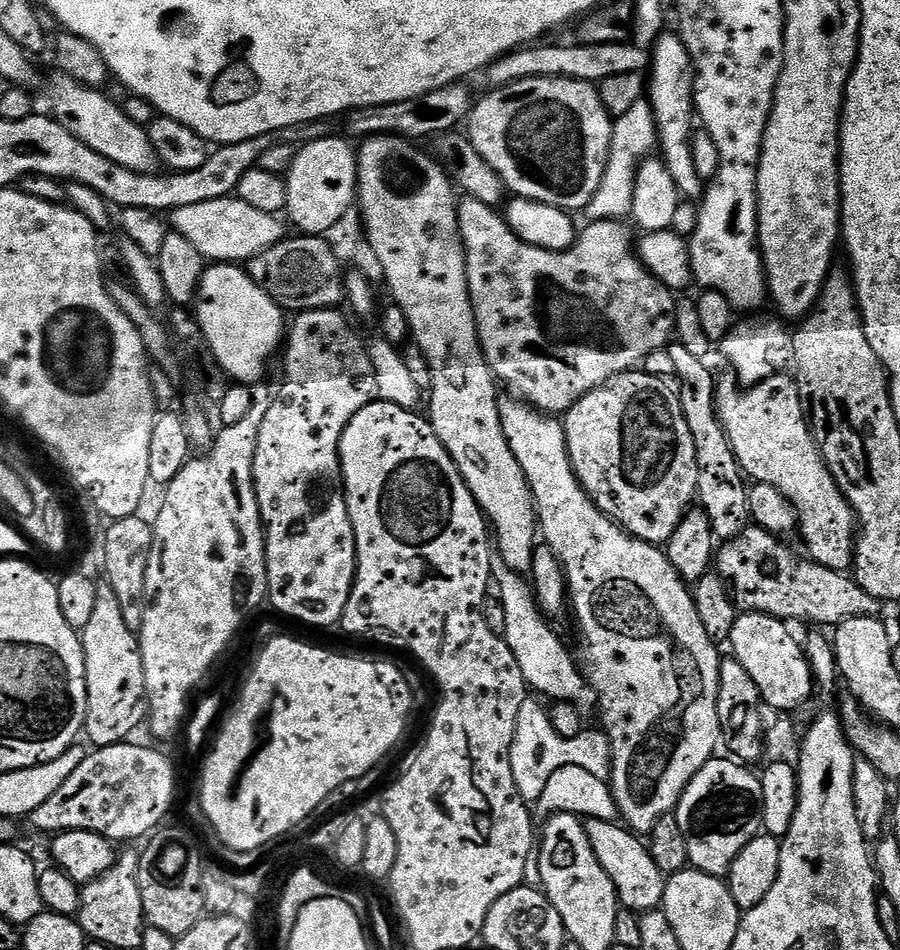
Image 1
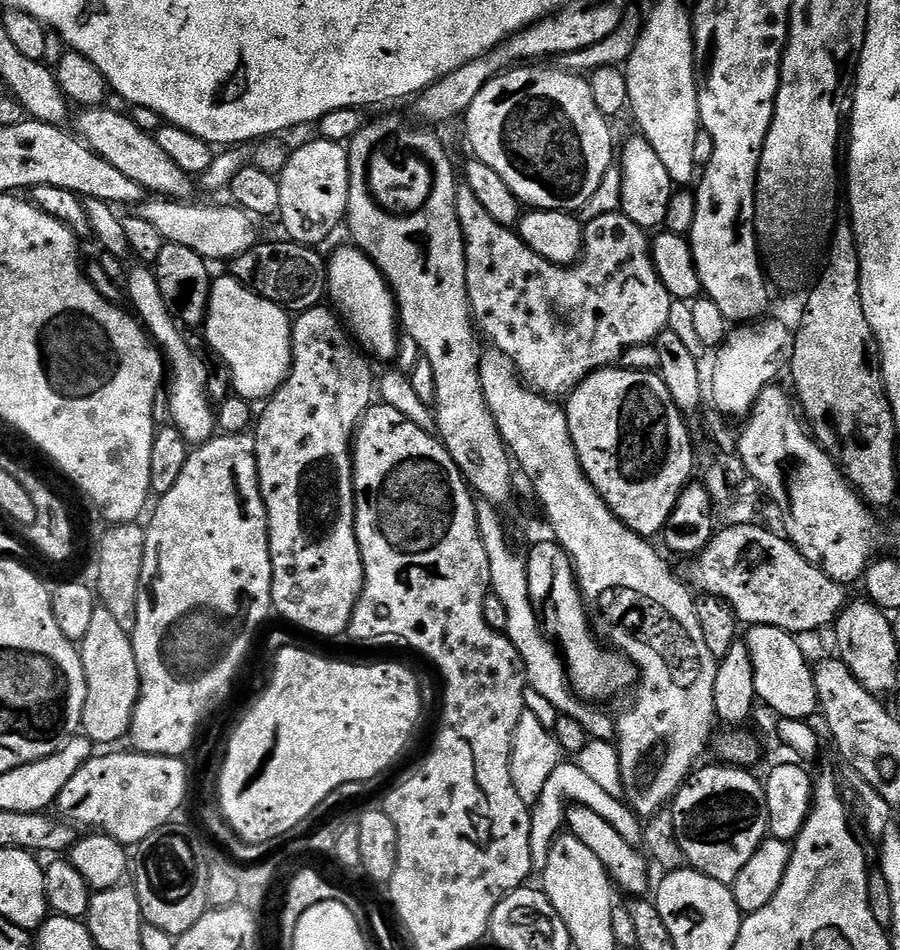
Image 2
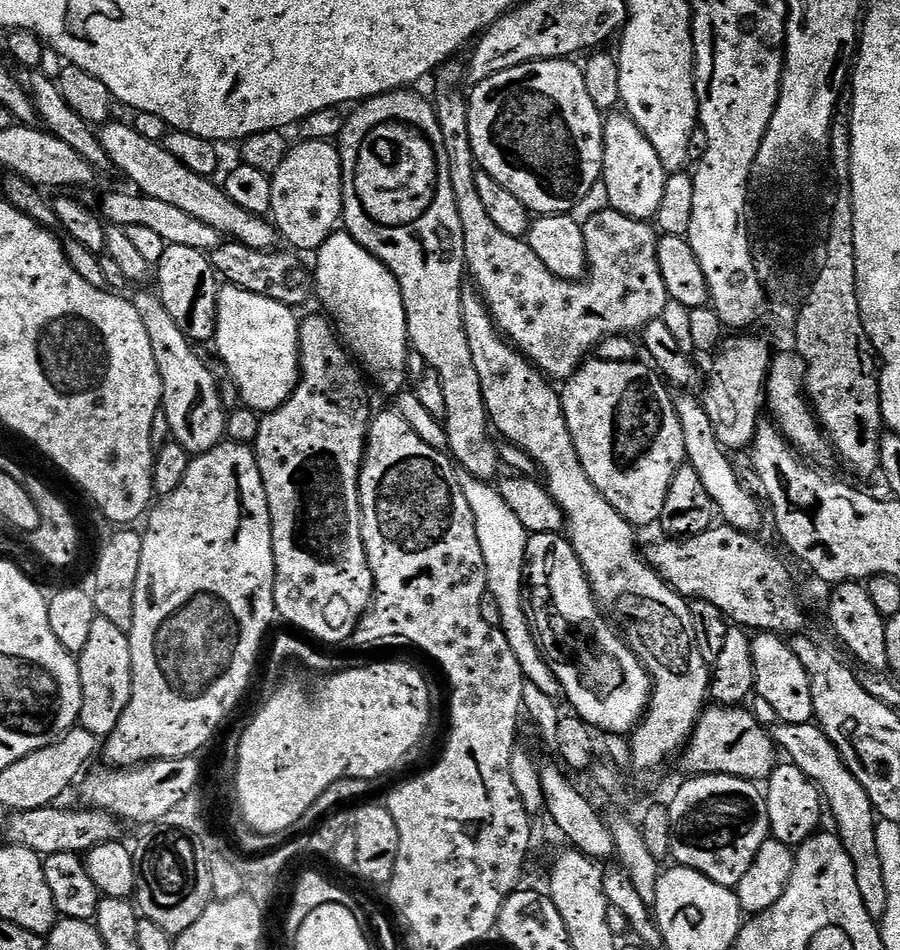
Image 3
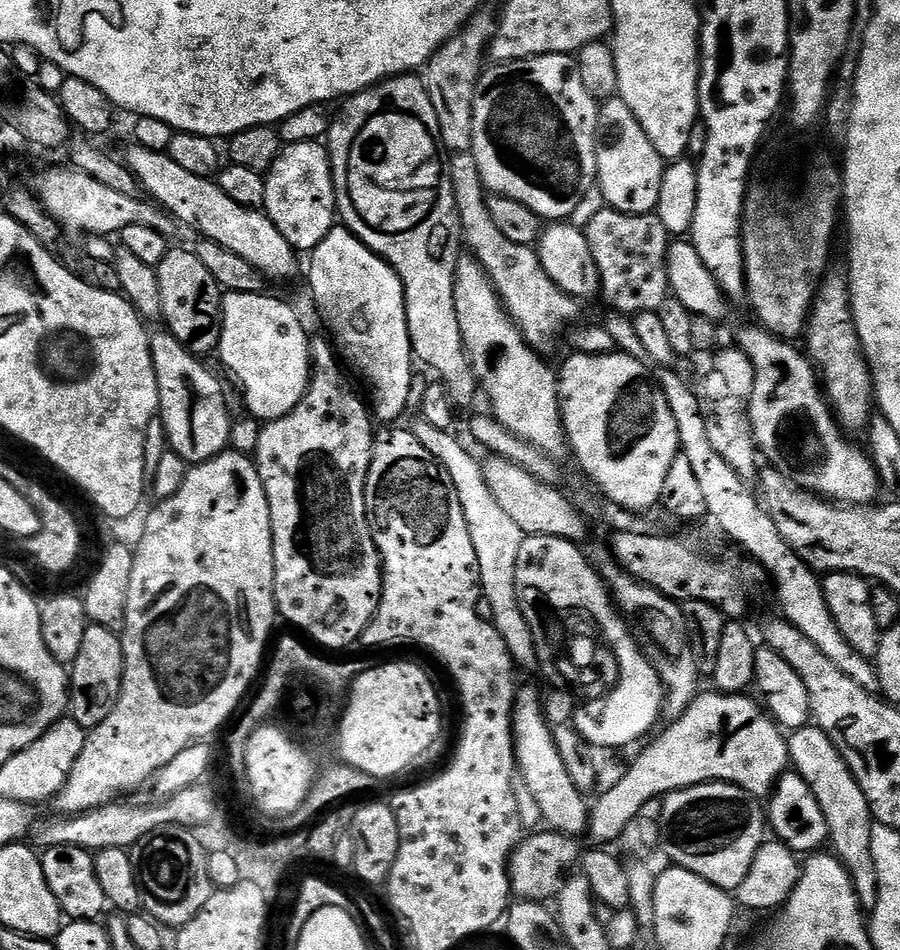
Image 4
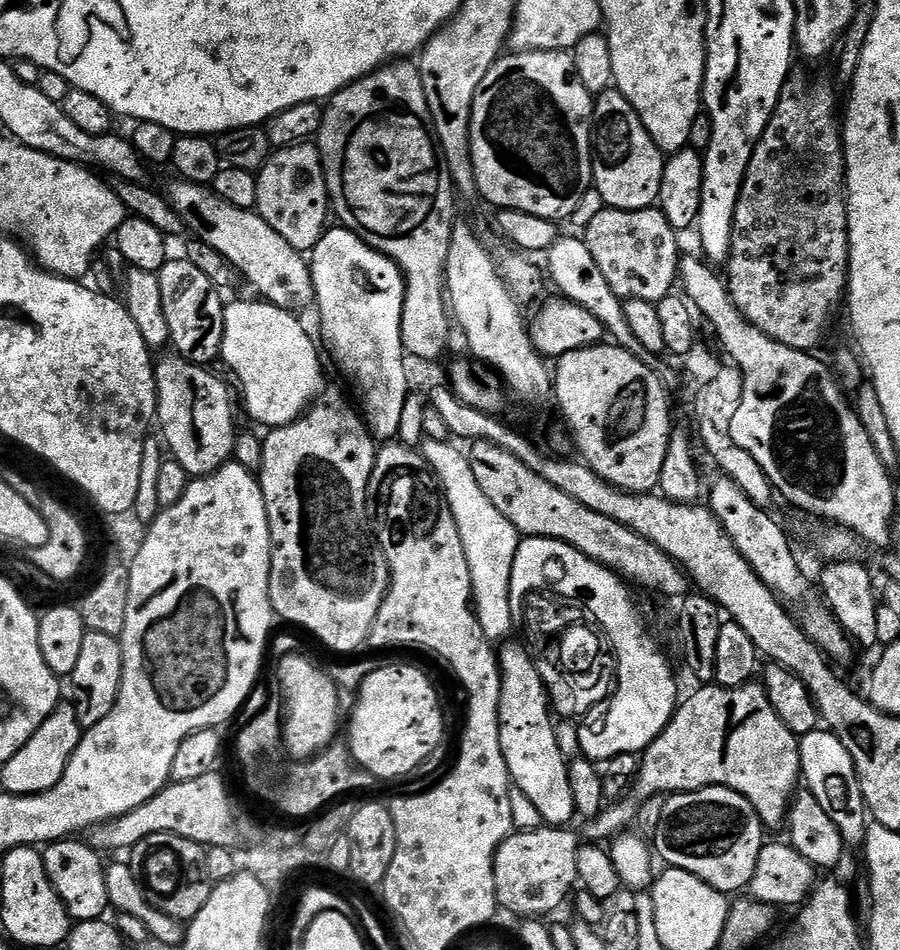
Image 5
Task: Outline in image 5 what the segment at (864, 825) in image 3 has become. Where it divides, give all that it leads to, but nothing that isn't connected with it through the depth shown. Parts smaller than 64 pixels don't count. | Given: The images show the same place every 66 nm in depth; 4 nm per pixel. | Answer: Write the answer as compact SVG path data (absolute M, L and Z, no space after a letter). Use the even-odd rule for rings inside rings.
M817 728L802 736L799 741L800 771L807 791L814 794L822 810L833 819L842 834L845 847L863 847L868 815L853 756L841 740L826 728Z

